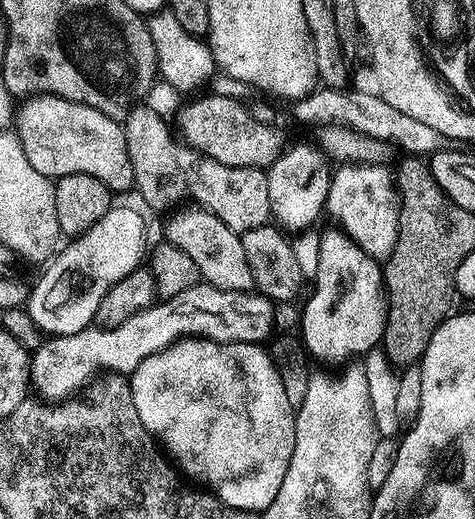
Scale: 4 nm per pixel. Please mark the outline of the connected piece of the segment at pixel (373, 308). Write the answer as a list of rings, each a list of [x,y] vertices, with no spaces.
[[[334,230],[335,232],[323,232],[320,235],[320,258],[319,258],[319,272],[313,277],[313,284],[315,289],[311,292],[311,297],[307,300],[307,305],[303,308],[303,332],[301,331],[301,339],[303,347],[307,349],[307,355],[312,361],[315,360],[351,360],[354,356],[363,358],[370,350],[374,349],[376,345],[382,341],[383,327],[387,321],[387,301],[385,299],[385,289],[383,286],[383,269],[380,261],[374,260],[369,254],[365,254],[354,242],[347,239],[342,231]]]

